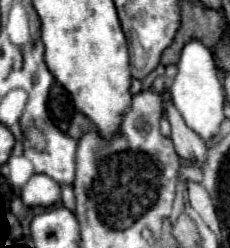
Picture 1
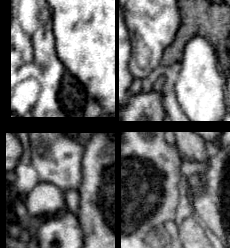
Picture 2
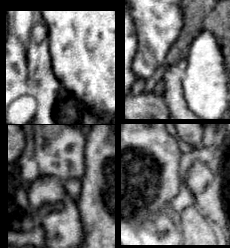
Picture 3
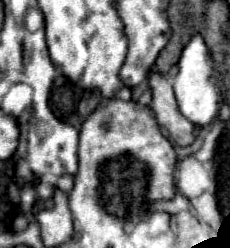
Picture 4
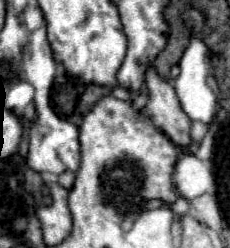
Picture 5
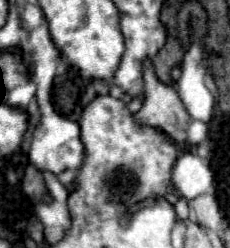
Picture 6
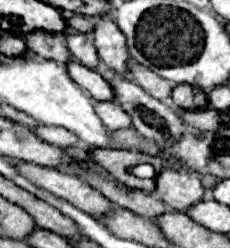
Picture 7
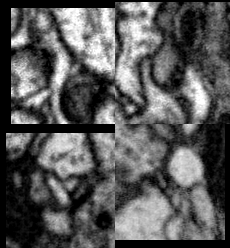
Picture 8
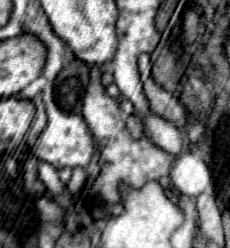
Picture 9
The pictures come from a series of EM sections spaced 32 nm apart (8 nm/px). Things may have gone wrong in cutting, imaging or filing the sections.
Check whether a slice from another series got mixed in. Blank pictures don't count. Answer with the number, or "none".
7

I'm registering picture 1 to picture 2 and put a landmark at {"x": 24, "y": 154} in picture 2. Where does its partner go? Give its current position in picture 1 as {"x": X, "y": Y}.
{"x": 18, "y": 146}

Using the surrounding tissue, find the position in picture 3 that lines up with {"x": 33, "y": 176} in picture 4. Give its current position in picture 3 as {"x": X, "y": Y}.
{"x": 41, "y": 177}

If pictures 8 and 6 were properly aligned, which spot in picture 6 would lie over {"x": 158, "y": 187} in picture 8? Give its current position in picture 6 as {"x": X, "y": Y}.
{"x": 164, "y": 196}

